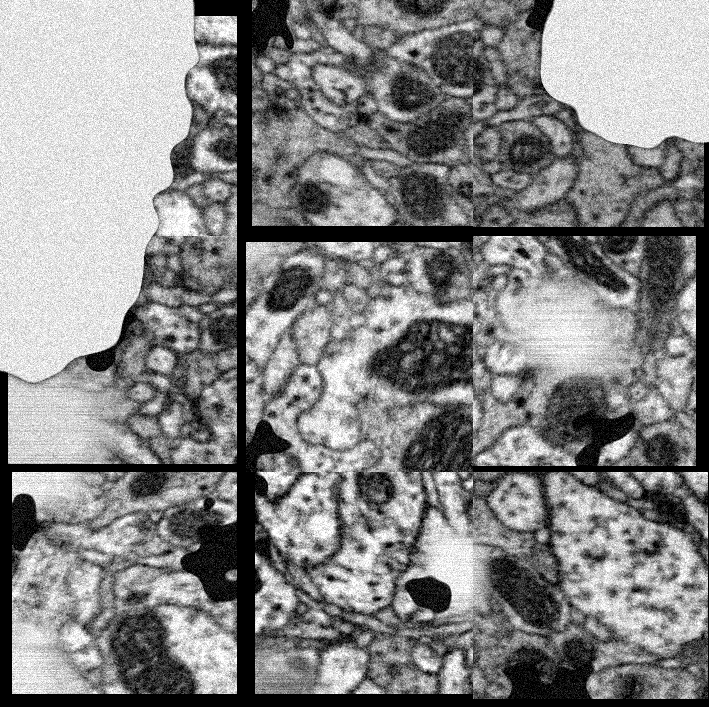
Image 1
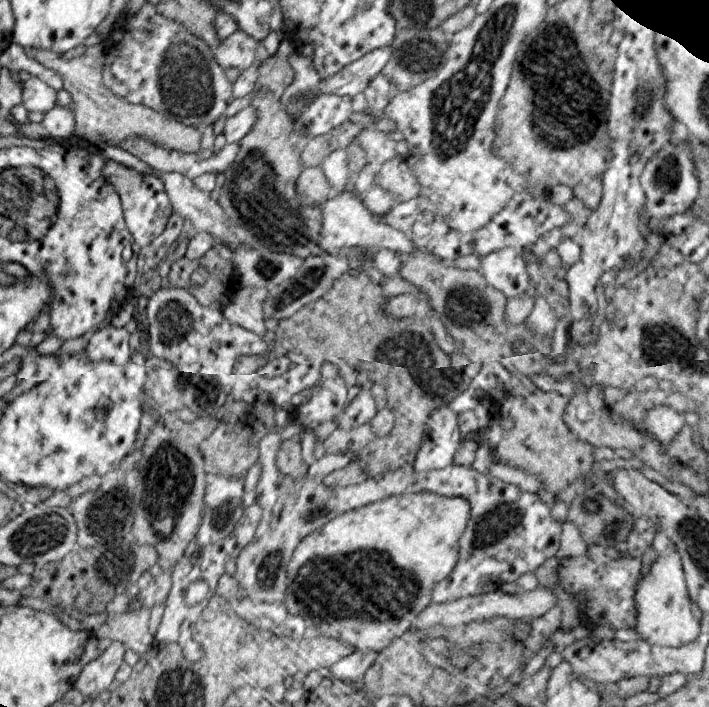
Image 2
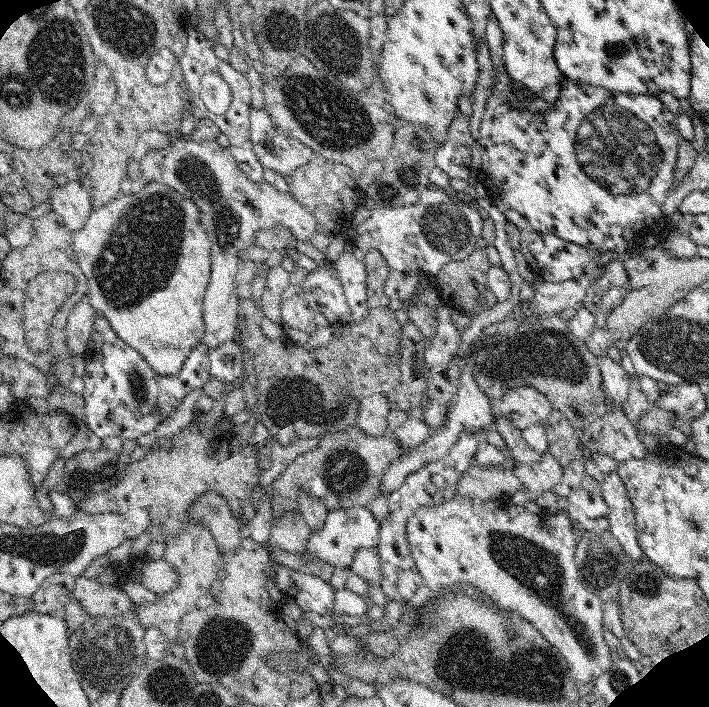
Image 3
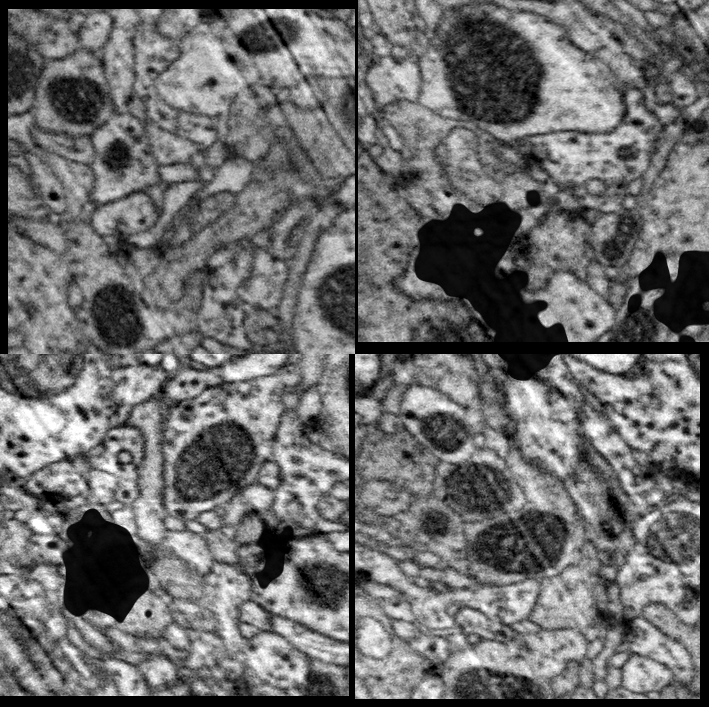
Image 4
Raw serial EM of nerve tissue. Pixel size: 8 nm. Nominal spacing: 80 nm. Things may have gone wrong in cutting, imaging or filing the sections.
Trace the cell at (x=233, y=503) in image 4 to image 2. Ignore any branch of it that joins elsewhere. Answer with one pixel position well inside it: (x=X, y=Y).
(x=239, y=51)

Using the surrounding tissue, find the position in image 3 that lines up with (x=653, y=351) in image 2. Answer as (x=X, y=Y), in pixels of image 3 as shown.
(x=225, y=634)

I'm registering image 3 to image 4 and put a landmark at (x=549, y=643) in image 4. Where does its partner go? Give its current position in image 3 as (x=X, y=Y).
(x=279, y=202)

